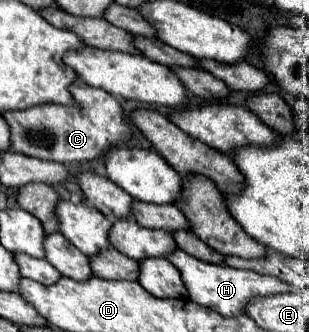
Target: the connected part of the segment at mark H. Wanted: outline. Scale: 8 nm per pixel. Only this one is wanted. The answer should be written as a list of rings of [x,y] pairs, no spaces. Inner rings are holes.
[[[179,250],[173,252],[173,256],[169,256],[169,260],[173,262],[173,266],[179,268],[181,278],[185,282],[185,288],[189,292],[189,300],[207,306],[223,316],[241,316],[241,308],[247,300],[251,300],[253,296],[271,296],[271,294],[283,294],[283,292],[291,292],[293,288],[273,276],[265,276],[253,270],[237,270],[225,264],[209,264],[203,262],[195,256],[189,256],[187,252]]]

